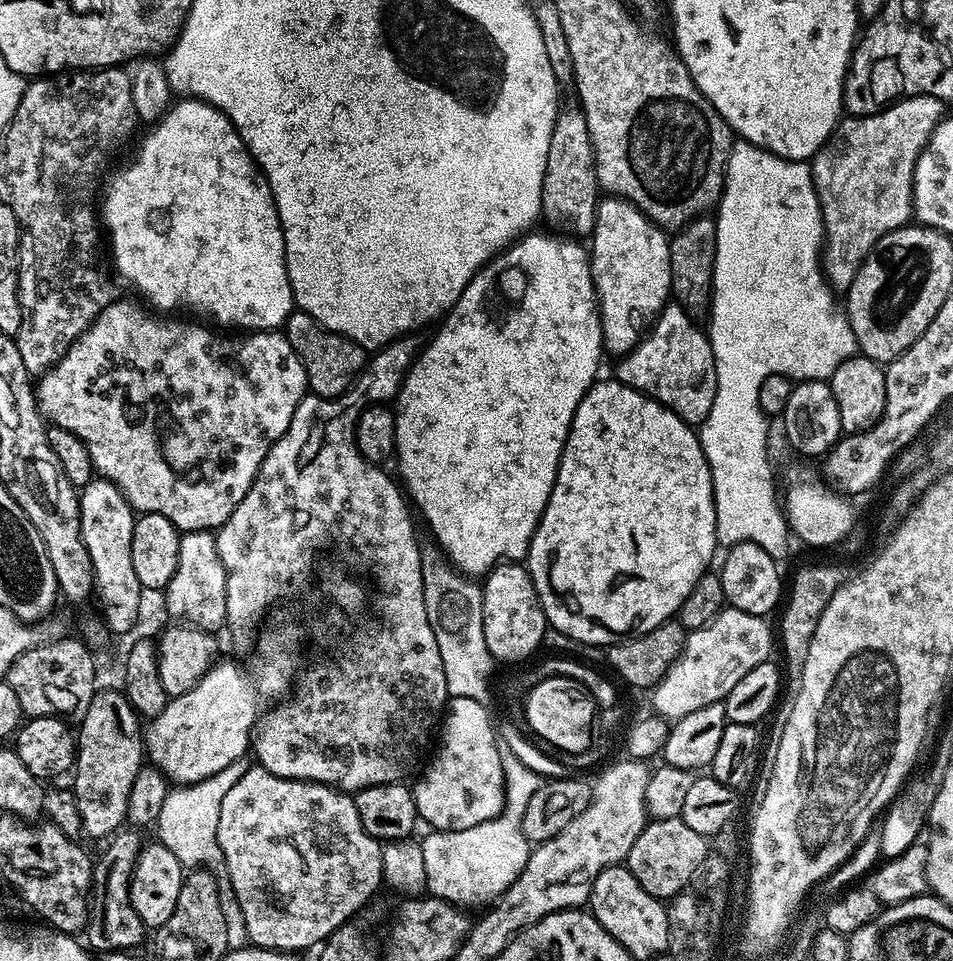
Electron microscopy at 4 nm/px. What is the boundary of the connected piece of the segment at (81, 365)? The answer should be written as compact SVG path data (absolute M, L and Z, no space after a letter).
M113 299L112 303L96 315L92 325L69 346L64 357L39 377L40 384L38 380L34 388L36 402L49 425L70 430L70 434L78 434L78 438L82 438L86 450L90 450L90 462L95 475L110 481L137 513L162 514L170 518L170 522L181 533L215 530L224 525L226 518L234 514L238 502L246 498L246 490L250 490L266 454L274 446L274 442L278 442L278 438L286 434L298 402L302 402L309 391L304 367L283 331L252 330L247 334L219 336L200 324L191 324L188 320L172 320L176 318L169 318L164 314L153 314L147 307L132 300Z

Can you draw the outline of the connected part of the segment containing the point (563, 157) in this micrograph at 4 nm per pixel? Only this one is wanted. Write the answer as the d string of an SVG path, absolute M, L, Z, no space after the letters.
M573 106L573 108L561 107L556 113L554 134L550 134L550 154L548 155L546 174L542 182L543 219L545 221L548 219L553 224L551 227L561 233L571 234L576 238L591 237L592 228L596 224L596 206L601 192L602 189L596 182L596 159L586 126L584 109L579 106Z

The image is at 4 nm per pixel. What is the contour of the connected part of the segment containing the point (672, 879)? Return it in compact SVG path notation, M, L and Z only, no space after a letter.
M649 819L634 846L630 846L626 866L630 874L638 878L638 886L642 886L646 894L655 896L661 902L668 902L683 888L691 885L698 866L710 855L708 844L709 841L702 834L690 830L684 820Z

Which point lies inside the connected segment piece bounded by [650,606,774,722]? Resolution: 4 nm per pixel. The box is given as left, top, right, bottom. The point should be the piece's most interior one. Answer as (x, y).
(715, 657)

